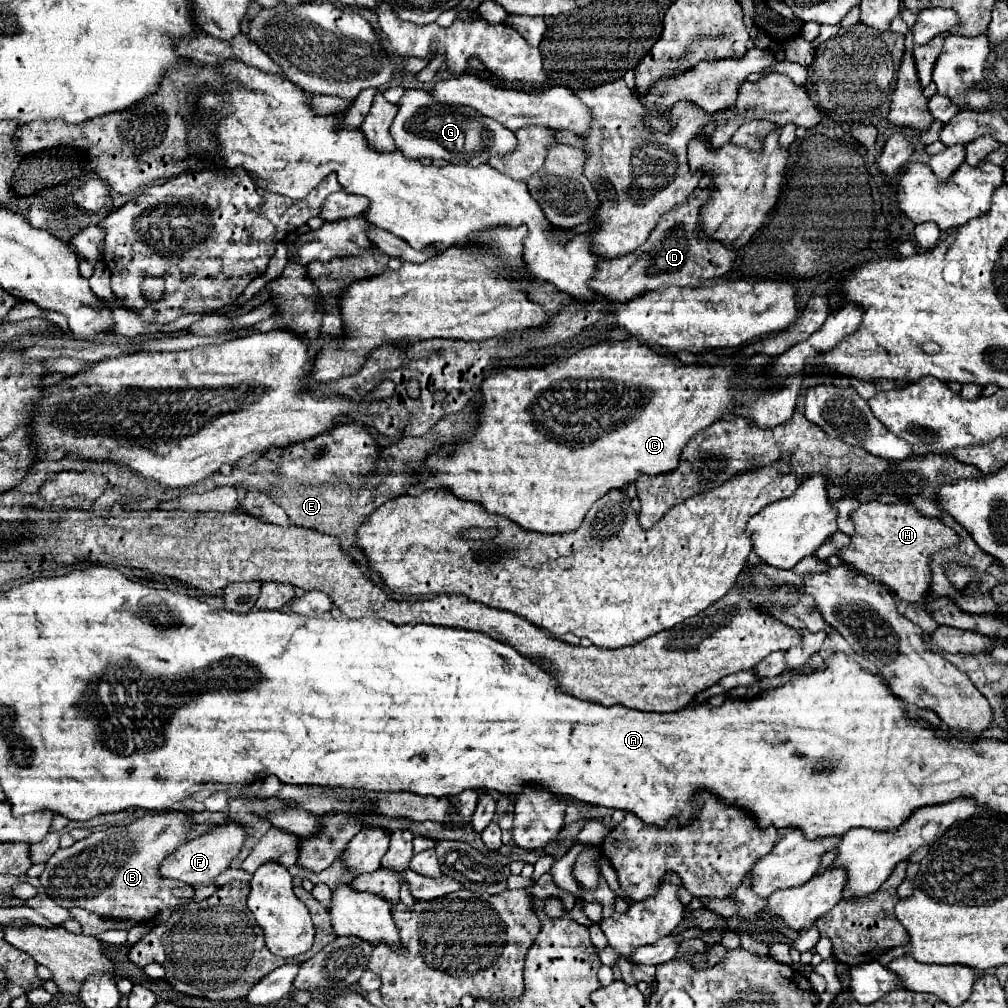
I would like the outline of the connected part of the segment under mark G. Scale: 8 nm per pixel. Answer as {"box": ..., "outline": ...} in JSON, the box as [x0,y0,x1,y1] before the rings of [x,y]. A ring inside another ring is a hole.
{"box":[392,89,518,165],"outline":[[[408,89],[398,103],[398,113],[392,123],[396,149],[412,159],[446,159],[454,165],[484,165],[494,155],[512,153],[518,147],[514,131],[508,131],[494,119],[480,115],[472,107],[452,107],[432,101],[422,89]]]}

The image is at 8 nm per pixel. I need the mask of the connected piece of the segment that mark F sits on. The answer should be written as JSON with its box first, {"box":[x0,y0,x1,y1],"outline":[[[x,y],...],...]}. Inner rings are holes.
{"box":[160,819,252,885],"outline":[[[228,819],[222,825],[212,827],[212,831],[188,841],[186,845],[182,845],[178,851],[174,851],[162,865],[160,865],[160,875],[170,877],[170,879],[180,879],[184,883],[192,883],[192,885],[204,885],[204,883],[214,883],[218,879],[220,873],[224,873],[230,863],[240,855],[242,847],[246,845],[246,841],[252,839],[252,835],[248,833],[246,825]]]}

